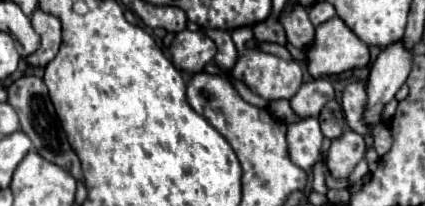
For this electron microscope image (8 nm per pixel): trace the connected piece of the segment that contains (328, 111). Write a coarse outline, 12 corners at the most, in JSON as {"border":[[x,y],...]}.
{"border":[[329,101],[319,115],[323,135],[331,141],[347,131],[337,101]]}

